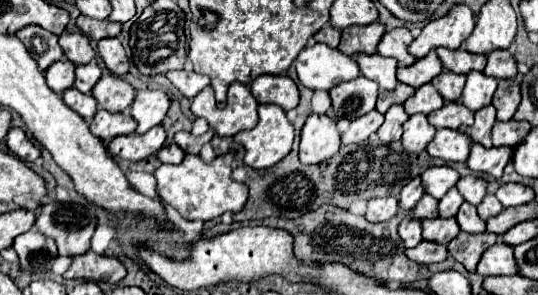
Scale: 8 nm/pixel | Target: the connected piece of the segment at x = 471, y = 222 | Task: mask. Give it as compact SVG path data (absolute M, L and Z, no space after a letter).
M464 202L456 214L456 222L460 226L460 230L464 232L470 232L470 234L482 234L486 228L484 228L484 220L480 220L478 212L476 212L476 206Z

